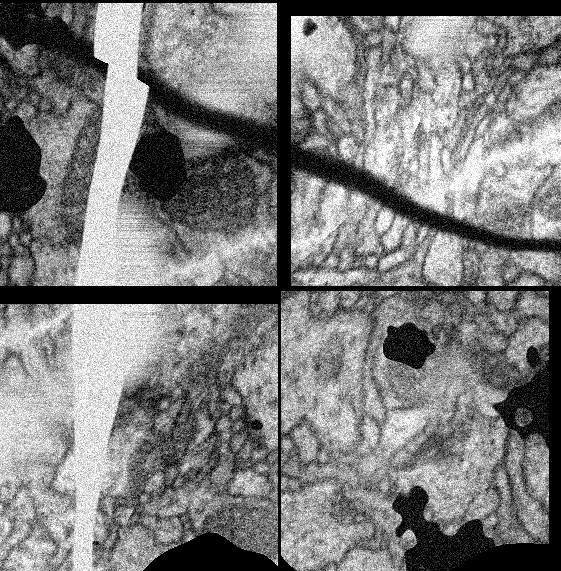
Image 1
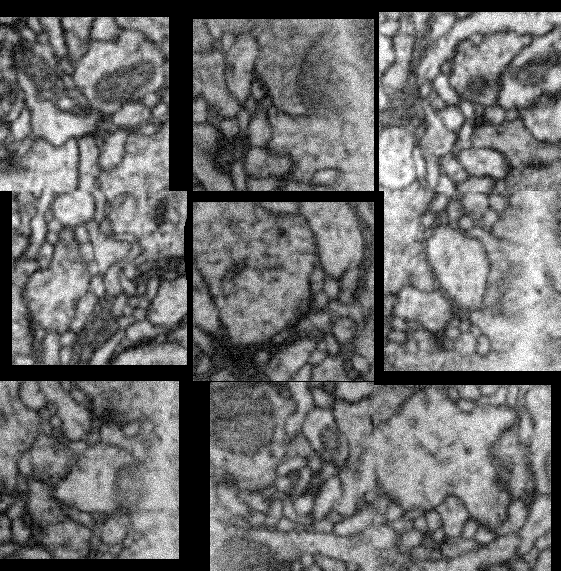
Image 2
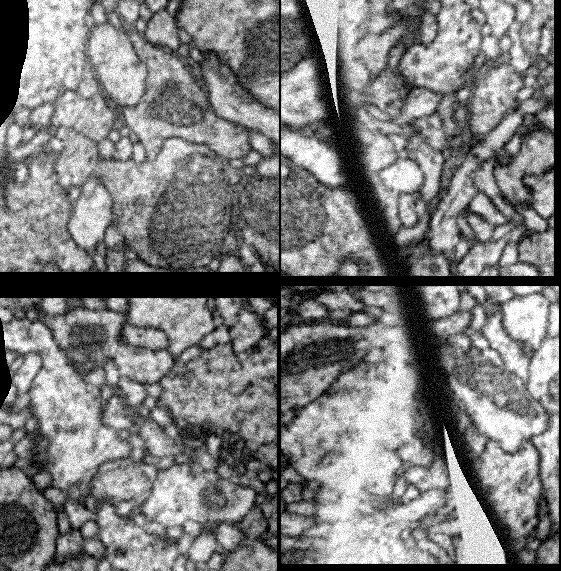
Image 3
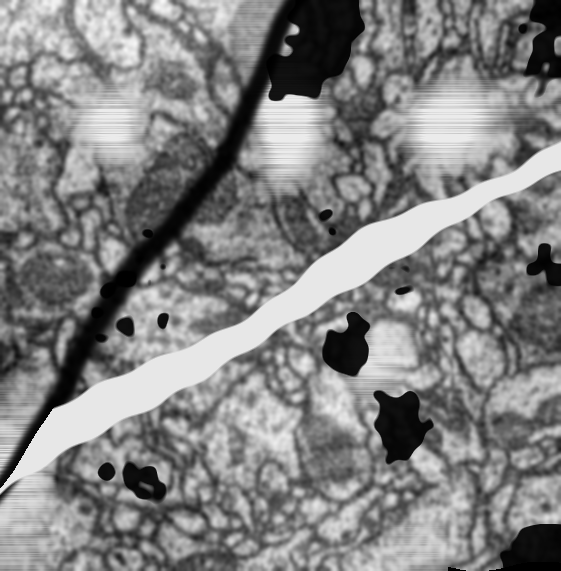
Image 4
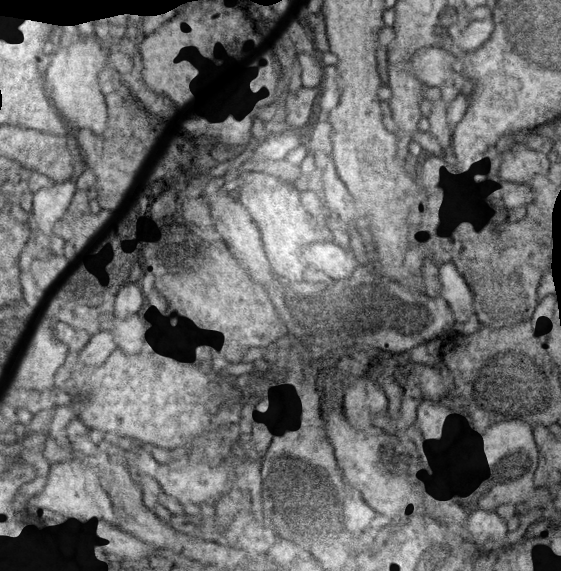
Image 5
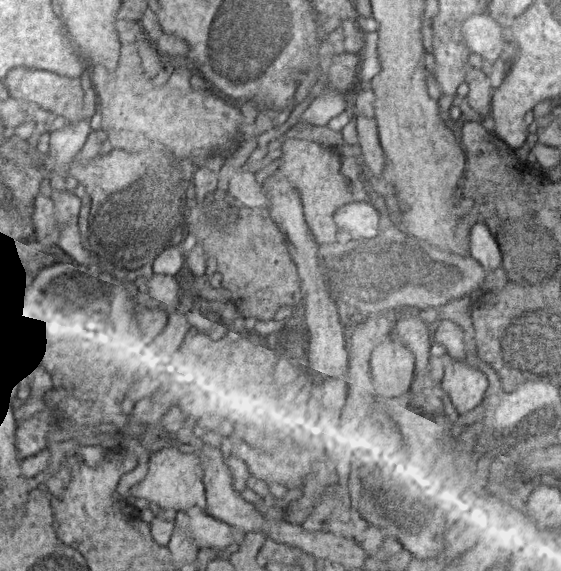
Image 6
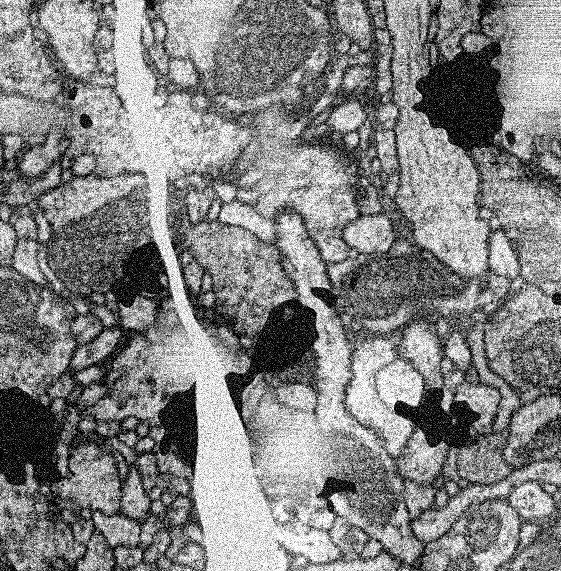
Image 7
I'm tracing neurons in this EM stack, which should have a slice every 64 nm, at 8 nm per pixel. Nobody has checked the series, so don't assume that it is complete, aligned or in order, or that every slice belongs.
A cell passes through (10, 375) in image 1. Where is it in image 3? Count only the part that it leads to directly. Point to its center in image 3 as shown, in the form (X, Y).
(113, 415)

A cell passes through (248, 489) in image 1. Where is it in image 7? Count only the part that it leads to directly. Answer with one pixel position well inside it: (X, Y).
(119, 530)

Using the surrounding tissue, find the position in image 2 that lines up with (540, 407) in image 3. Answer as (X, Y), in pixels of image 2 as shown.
(85, 106)

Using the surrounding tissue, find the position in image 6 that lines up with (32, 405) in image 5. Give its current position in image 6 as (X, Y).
(133, 393)

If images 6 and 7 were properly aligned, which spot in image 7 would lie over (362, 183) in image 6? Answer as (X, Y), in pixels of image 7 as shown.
(380, 196)

